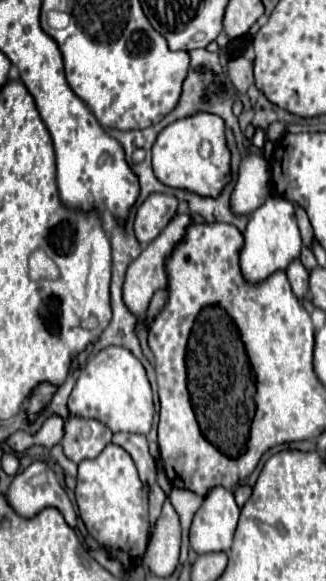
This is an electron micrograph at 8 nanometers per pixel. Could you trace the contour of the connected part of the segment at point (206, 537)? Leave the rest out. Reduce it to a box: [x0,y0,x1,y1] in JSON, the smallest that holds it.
[190,486,240,554]

